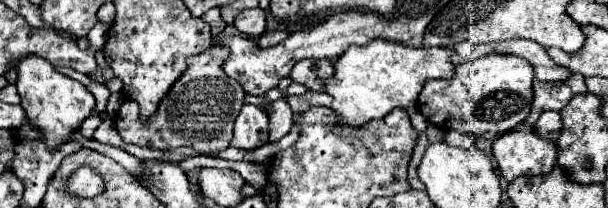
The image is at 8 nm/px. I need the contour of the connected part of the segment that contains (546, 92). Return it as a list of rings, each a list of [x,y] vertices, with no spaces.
[[[573,75],[571,79],[563,81],[563,83],[543,83],[543,81],[533,81],[533,107],[531,107],[531,113],[529,117],[525,119],[527,125],[535,125],[535,121],[539,119],[539,115],[547,109],[551,111],[561,111],[569,101],[571,101],[571,95],[581,95],[587,91],[587,85],[583,81],[583,77],[579,75]]]

